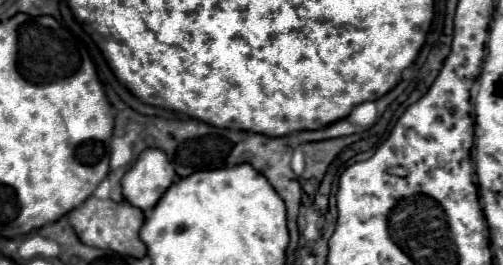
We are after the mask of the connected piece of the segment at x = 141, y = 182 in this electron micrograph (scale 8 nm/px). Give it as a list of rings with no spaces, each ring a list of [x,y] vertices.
[[[149,148],[139,156],[139,160],[131,166],[131,170],[125,172],[121,180],[123,196],[129,204],[141,210],[149,210],[171,186],[173,176],[175,170],[167,160],[165,152]]]

